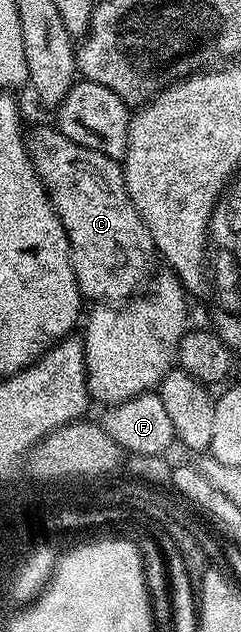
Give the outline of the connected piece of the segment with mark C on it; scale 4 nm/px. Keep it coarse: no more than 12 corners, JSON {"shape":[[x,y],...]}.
{"shape":[[36,126],[26,150],[83,298],[125,303],[155,272],[123,166]]}

